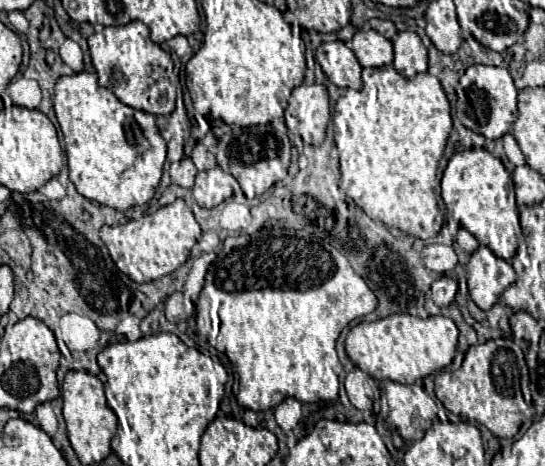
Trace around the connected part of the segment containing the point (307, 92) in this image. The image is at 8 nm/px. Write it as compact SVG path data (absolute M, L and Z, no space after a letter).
M300 84L294 88L284 112L284 120L288 130L300 134L304 142L312 146L322 144L330 122L330 100L326 86Z

